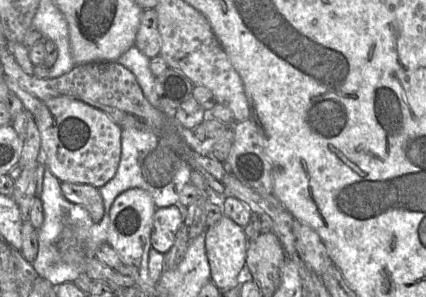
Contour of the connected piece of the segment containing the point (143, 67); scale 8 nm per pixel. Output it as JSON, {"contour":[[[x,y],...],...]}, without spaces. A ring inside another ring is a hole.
{"contour":[[[134,45],[123,53],[116,62],[122,64],[135,75],[145,98],[151,105],[158,108],[158,98],[155,91],[156,77],[150,70],[150,59]]]}

